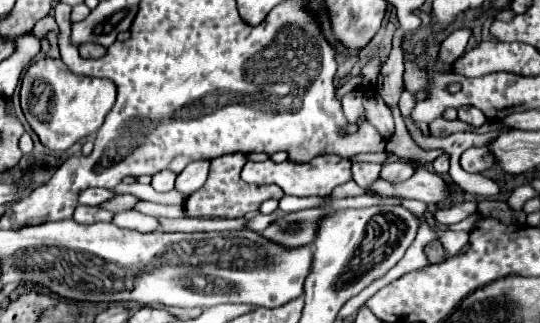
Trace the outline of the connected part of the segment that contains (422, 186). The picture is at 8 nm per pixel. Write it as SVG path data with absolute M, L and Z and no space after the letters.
M416 163L417 173L401 183L389 183L385 179L377 179L367 187L369 195L379 197L399 197L399 199L417 199L427 205L439 203L449 197L449 187L437 173L431 173L425 163Z

